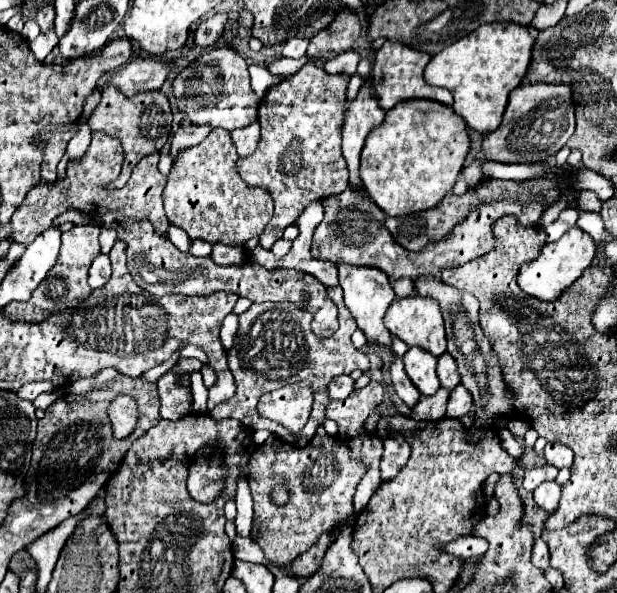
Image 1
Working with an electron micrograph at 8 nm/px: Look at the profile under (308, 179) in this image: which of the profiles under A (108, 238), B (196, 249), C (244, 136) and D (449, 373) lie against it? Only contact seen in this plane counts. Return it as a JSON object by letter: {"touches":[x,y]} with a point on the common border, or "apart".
{"A":"apart","B":"apart","C":{"touches":[258,140]},"D":"apart"}

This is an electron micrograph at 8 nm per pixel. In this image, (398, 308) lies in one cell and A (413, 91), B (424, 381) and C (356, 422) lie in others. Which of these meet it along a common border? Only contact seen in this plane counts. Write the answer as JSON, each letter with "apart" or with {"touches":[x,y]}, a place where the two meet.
{"A":"apart","B":{"touches":[425,350]},"C":"apart"}

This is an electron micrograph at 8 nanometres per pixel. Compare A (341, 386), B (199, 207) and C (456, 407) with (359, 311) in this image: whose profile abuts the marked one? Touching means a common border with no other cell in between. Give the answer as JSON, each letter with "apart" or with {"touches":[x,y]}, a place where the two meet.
{"A":"apart","B":"apart","C":"apart"}

